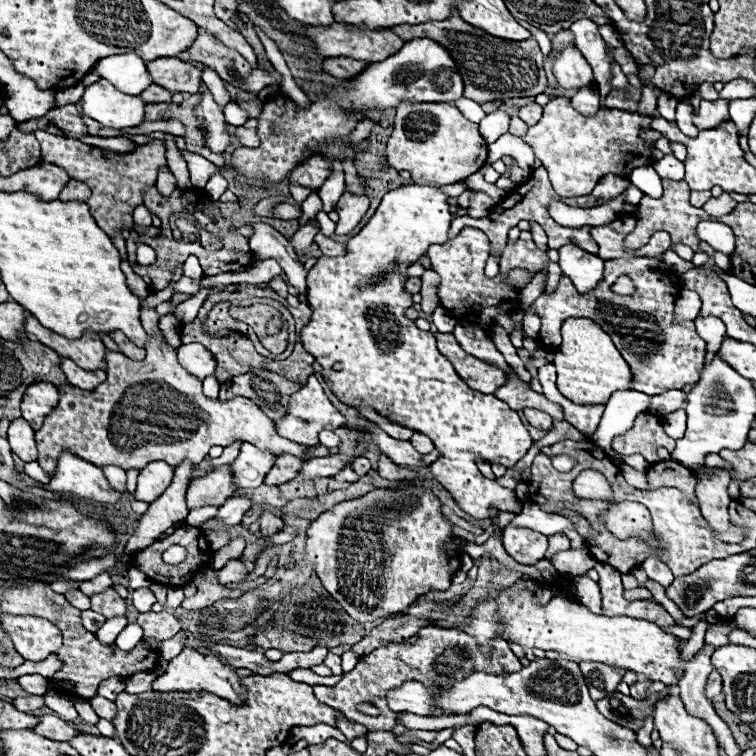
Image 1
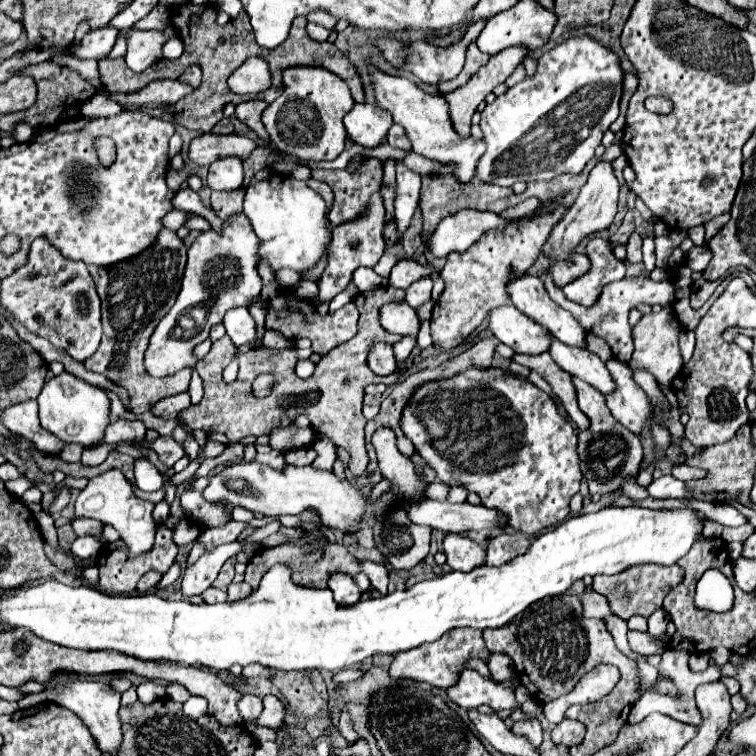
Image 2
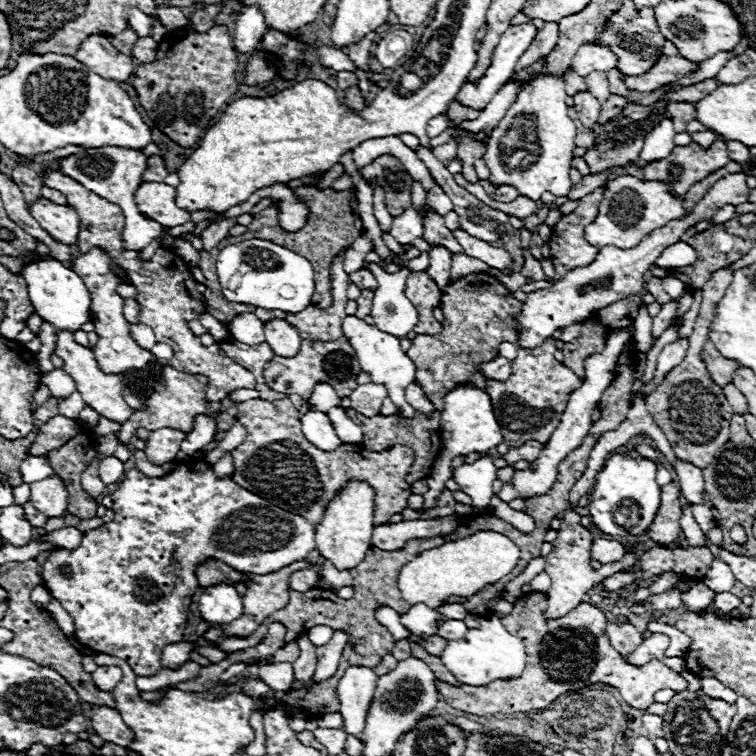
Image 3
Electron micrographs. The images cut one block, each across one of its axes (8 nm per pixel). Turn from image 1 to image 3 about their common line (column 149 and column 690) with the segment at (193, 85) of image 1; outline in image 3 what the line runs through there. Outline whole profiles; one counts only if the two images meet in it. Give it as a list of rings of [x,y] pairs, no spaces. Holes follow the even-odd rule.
[[[662,56],[652,70],[644,72],[642,76],[622,76],[628,90],[636,92],[650,92],[662,84],[668,84],[672,80],[678,80],[680,76],[690,74],[696,68],[694,62],[682,58],[682,56]]]

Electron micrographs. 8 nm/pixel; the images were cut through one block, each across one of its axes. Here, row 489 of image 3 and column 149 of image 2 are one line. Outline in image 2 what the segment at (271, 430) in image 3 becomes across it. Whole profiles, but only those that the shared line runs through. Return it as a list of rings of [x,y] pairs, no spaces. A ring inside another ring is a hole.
[[[162,230],[154,244],[140,254],[122,260],[112,266],[90,266],[90,274],[98,286],[102,300],[102,328],[104,336],[98,350],[84,362],[88,370],[94,370],[108,380],[124,386],[130,394],[132,414],[150,410],[158,400],[188,390],[192,368],[182,368],[176,374],[164,378],[152,378],[144,368],[144,352],[158,322],[176,302],[180,282],[186,264],[186,246],[176,232]]]

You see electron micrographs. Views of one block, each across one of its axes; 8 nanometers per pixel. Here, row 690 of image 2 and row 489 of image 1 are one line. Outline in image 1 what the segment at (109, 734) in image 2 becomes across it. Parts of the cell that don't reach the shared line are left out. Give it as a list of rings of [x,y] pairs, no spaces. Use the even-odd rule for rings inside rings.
[[[70,452],[60,454],[54,478],[41,487],[52,492],[70,492],[100,504],[116,504],[122,496],[122,492],[110,486],[110,482],[98,466],[84,462],[82,458]]]

